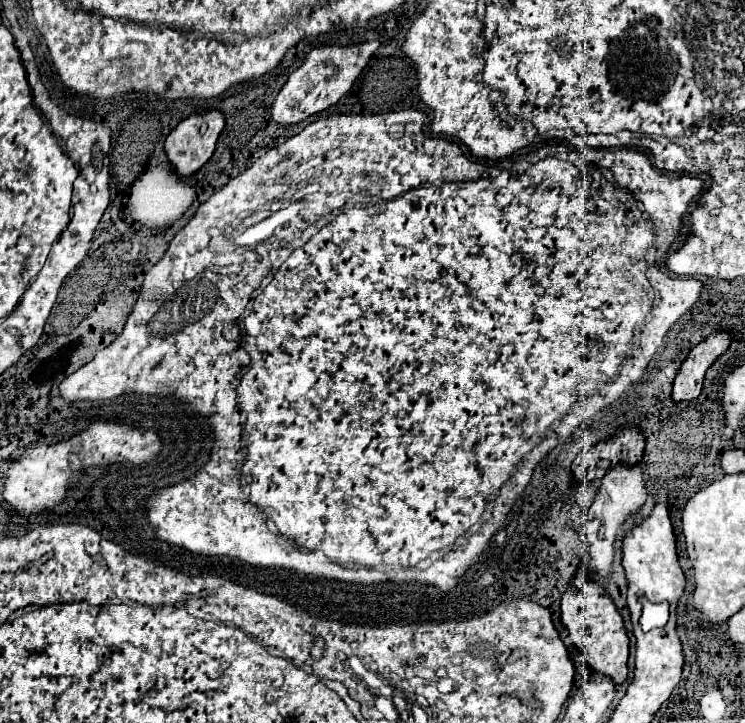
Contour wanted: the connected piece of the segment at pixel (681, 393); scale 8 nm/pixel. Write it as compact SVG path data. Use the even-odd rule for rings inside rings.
M717 333L691 349L673 383L671 397L675 397L675 403L695 401L701 395L707 369L727 351L727 347L729 347L729 335Z

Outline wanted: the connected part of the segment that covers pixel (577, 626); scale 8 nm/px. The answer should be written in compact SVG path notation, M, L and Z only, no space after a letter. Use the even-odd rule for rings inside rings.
M579 569L571 587L561 599L561 621L567 629L571 643L581 649L593 671L603 677L611 677L615 685L627 681L627 657L629 657L629 637L623 627L623 619L615 609L613 601L601 585L591 585L585 569Z

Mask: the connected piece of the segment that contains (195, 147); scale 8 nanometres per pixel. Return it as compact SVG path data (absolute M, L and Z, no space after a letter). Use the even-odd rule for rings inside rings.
M219 111L191 115L181 121L165 139L165 153L179 177L193 177L213 155L225 121Z

